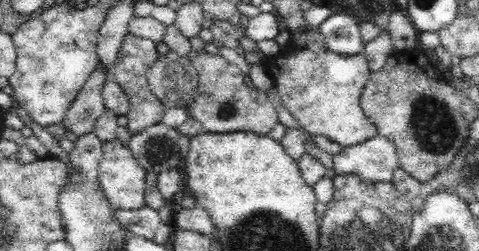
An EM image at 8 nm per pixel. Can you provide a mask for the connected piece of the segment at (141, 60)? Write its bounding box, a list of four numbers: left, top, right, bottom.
[110,32,165,135]

